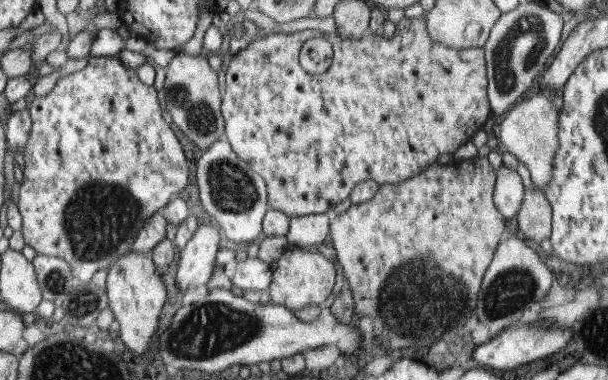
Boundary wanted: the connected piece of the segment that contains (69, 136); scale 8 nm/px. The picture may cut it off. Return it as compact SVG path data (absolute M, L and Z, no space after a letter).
M113 55L89 57L89 63L83 71L65 74L47 95L31 97L28 106L32 130L23 152L25 169L23 182L19 187L18 203L18 210L23 219L21 231L25 243L37 254L64 259L78 284L91 283L96 271L111 267L113 262L132 249L137 234L153 214L167 207L169 202L177 199L181 192L185 191L185 187L189 187L189 183L193 183L193 167L189 167L189 155L185 155L185 143L181 143L181 135L177 135L177 127L173 127L173 122L165 121L166 109L162 91L157 91L157 87L145 85L145 79L141 79L137 71L128 69L117 56Z

